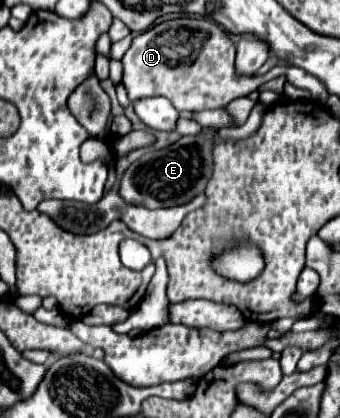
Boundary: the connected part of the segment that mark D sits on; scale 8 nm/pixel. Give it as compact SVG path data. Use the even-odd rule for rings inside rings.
M179 17L163 21L145 33L139 33L133 37L131 47L121 59L123 63L123 85L129 93L129 99L143 99L143 97L167 97L179 111L203 111L203 109L219 109L225 107L229 101L241 95L253 93L261 83L279 77L285 67L277 65L263 77L237 77L235 75L235 43L231 41L231 35L217 23L207 19L191 19L191 17Z

